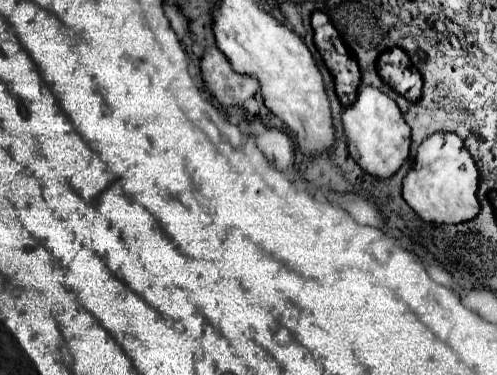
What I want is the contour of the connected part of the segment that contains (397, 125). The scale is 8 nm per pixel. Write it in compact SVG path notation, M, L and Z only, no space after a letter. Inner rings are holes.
M360 85L356 103L344 109L342 121L344 121L346 139L348 139L348 151L366 173L380 179L388 179L408 159L410 143L412 143L410 125L404 121L398 105L376 87Z

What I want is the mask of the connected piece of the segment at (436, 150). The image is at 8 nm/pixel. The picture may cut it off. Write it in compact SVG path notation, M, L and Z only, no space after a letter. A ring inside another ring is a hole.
M436 133L422 141L416 161L404 179L404 201L416 211L422 221L438 225L454 225L470 221L478 215L478 169L464 147L464 141L454 133Z

